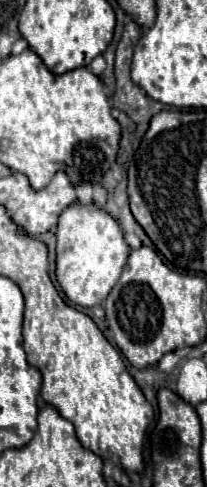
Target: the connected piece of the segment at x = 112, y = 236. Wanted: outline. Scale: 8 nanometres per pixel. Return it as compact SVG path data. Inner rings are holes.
M70 205L66 211L62 211L60 221L58 221L58 231L56 231L56 279L64 291L64 295L80 305L80 307L94 307L100 305L108 293L112 291L112 287L118 283L122 267L126 265L130 247L124 241L124 233L120 229L120 225L100 207L96 205L88 205L88 207L80 207L80 205Z

